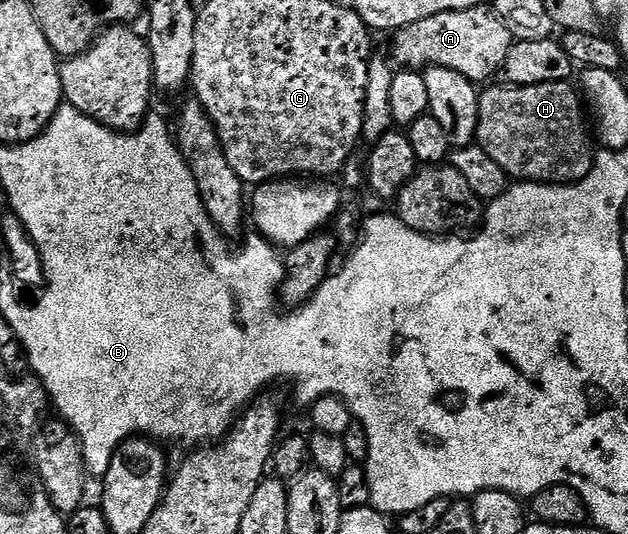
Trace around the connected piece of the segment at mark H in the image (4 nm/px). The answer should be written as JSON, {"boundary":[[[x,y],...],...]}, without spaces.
{"boundary":[[[568,81],[539,83],[525,87],[499,86],[488,87],[485,91],[483,88],[479,92],[480,104],[478,105],[475,146],[483,149],[490,157],[490,161],[498,161],[498,165],[502,165],[504,172],[516,181],[571,185],[584,180],[592,172],[594,139],[590,134],[589,124],[586,122],[581,92]]]}

